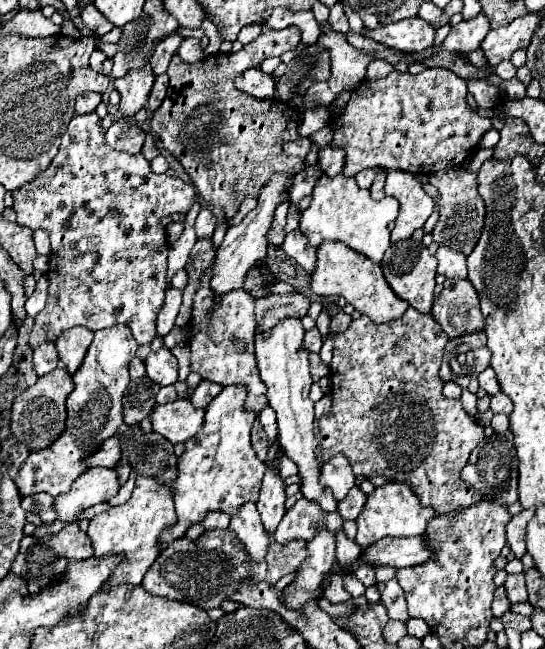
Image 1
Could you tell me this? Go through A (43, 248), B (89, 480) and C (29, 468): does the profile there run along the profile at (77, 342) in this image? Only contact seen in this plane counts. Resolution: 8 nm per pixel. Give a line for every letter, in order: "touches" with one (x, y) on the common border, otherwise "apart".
A: apart
B: apart
C: touches (84, 355)

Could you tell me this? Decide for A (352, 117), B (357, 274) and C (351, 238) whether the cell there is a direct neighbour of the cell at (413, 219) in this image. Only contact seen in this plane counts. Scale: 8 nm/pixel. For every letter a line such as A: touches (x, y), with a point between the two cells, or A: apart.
A: touches (403, 171)
B: apart
C: touches (398, 202)

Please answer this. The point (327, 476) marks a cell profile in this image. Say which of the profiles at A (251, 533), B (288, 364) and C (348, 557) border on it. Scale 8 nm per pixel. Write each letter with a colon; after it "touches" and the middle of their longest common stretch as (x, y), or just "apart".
A: apart
B: touches (323, 486)
C: apart

